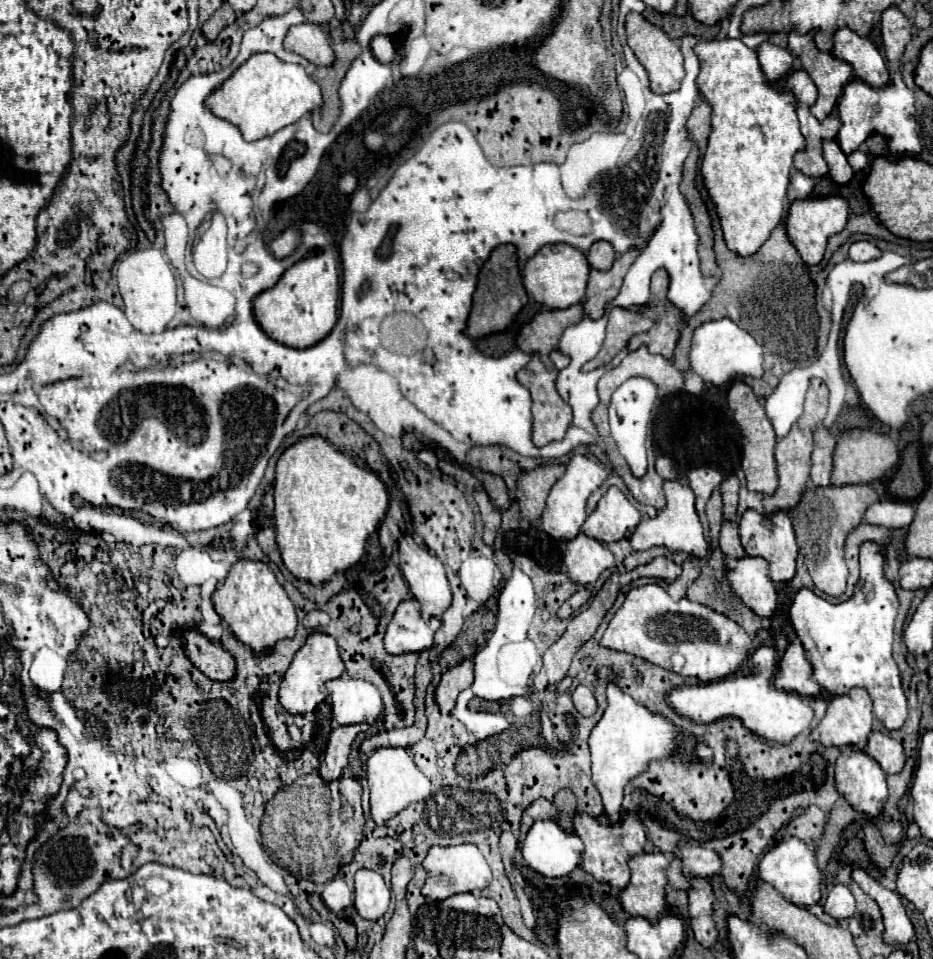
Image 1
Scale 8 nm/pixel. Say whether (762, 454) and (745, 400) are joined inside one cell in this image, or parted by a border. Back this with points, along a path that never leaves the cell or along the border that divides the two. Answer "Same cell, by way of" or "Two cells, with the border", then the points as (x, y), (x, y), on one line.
Same cell, by way of (752, 427)

